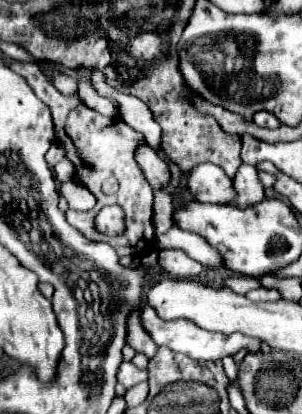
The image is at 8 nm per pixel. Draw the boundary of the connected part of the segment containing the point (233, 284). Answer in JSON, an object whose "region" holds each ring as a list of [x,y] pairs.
{"region":[[[234,275],[234,277],[228,277],[228,279],[224,281],[224,287],[230,287],[230,289],[234,289],[236,293],[246,295],[248,291],[258,289],[258,287],[262,287],[262,285],[260,285],[258,279],[252,279],[252,277],[238,277],[238,275]]]}

